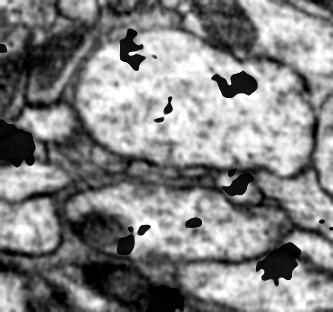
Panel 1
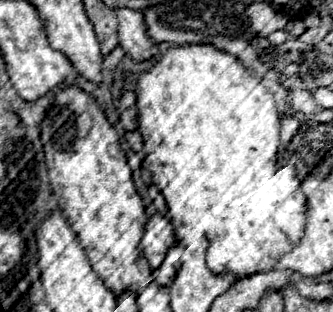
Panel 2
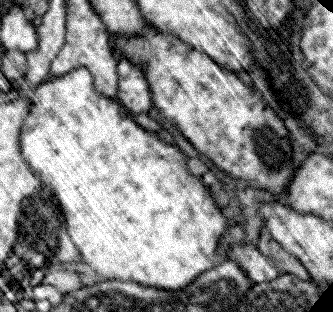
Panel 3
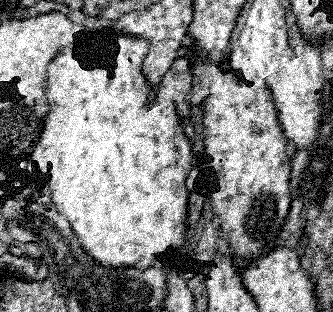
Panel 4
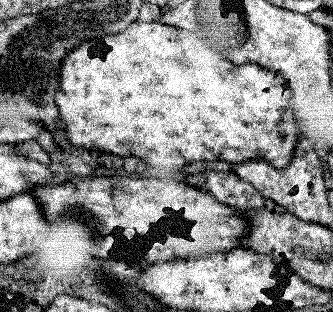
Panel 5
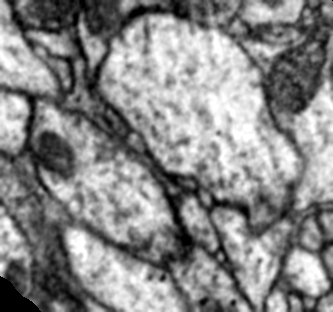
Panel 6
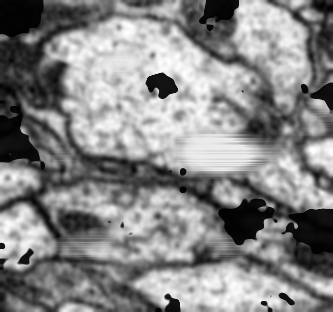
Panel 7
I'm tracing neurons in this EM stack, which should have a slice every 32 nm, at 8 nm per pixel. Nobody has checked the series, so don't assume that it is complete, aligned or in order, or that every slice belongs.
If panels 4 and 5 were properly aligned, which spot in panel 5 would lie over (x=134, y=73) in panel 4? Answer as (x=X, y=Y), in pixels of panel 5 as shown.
(x=257, y=153)

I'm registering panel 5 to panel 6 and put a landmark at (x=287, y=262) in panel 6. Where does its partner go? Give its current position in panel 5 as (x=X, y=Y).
(x=327, y=168)

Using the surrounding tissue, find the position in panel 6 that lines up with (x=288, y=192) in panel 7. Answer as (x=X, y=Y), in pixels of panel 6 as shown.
(x=236, y=244)

